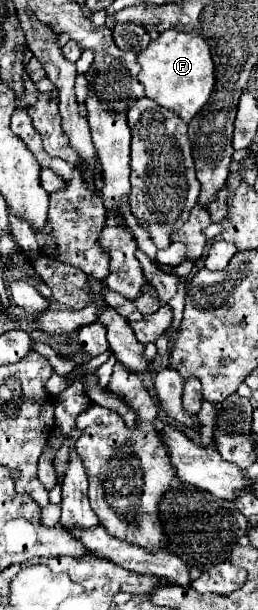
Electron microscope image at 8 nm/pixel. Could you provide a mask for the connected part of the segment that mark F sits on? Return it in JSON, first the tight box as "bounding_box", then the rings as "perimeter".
{"bounding_box":[138,28,216,122],"perimeter":[[[174,28],[160,32],[160,36],[138,54],[138,64],[142,68],[138,80],[144,86],[144,94],[156,100],[162,108],[174,110],[184,122],[190,122],[206,104],[216,82],[208,44],[200,34],[194,32],[182,32]]]}

